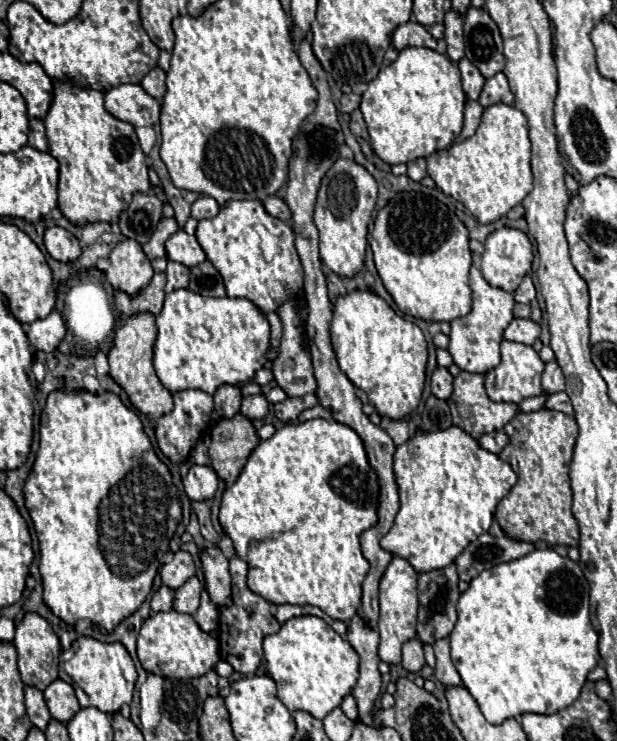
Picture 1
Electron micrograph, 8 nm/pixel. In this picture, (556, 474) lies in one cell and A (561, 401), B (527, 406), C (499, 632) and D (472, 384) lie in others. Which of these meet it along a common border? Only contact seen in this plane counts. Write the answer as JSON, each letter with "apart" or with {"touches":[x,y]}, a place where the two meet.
{"A":{"touches":[557,411]},"B":{"touches":[529,412]},"C":{"touches":[546,546]},"D":{"touches":[509,420]}}

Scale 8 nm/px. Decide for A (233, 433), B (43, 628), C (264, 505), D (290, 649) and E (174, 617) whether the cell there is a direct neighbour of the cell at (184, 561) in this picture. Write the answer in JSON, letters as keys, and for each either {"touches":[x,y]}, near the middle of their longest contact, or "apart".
{"A":"apart","B":"apart","C":"apart","D":"apart","E":"apart"}

